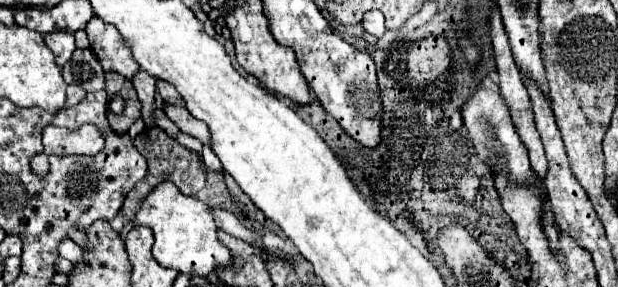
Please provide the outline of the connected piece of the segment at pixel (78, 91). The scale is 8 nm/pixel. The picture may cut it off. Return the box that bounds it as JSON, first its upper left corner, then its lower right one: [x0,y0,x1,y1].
[67,85,87,107]

